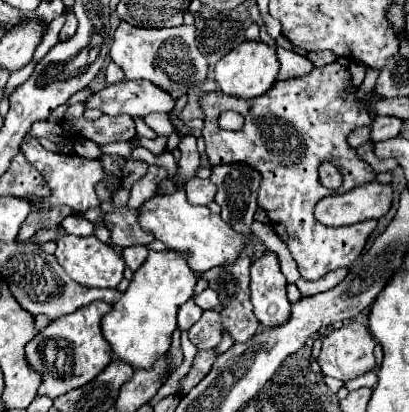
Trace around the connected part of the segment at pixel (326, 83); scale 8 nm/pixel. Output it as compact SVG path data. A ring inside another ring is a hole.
M331 63L331 65L325 65L325 67L315 67L309 75L303 75L303 77L277 81L277 85L273 85L271 91L267 91L261 97L249 99L249 101L229 97L221 91L213 91L213 93L207 93L207 95L201 97L201 105L203 105L203 111L205 111L203 135L205 135L205 147L207 147L207 157L209 157L211 165L243 161L263 175L263 183L261 183L261 189L259 189L259 207L267 211L267 215L273 223L273 229L287 243L293 259L299 265L301 277L305 277L309 281L315 281L329 271L335 271L335 269L341 269L341 267L351 267L351 263L361 255L369 235L377 227L377 221L363 221L363 223L349 225L349 227L325 227L319 221L315 221L315 217L313 217L315 205L323 197L333 195L333 193L351 191L351 189L365 185L365 183L375 179L375 171L371 169L371 165L361 161L355 155L355 149L351 149L347 145L347 135L355 127L371 125L371 115L355 101L355 95L349 95L345 99L339 95L347 85L349 85L349 71L343 69L339 63ZM227 109L237 111L245 117L245 125L243 125L241 131L223 131L217 125L217 117ZM321 161L331 161L337 167L341 167L343 185L337 191L331 191L331 189L325 189L323 185L319 185L317 167L319 167Z

